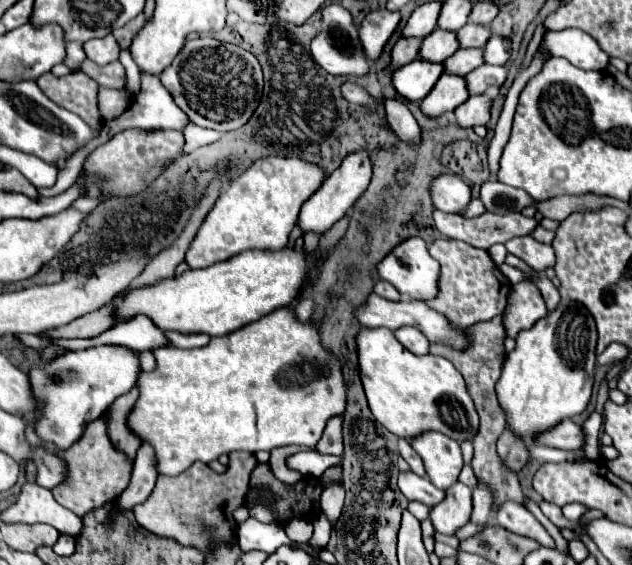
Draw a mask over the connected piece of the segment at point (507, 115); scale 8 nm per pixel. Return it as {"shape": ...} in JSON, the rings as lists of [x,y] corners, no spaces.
{"shape":[[[534,58],[534,60],[532,60],[532,64],[530,64],[526,70],[522,70],[522,72],[516,76],[516,80],[514,80],[506,95],[503,109],[495,128],[495,134],[488,143],[488,168],[492,178],[496,178],[496,172],[498,172],[499,169],[499,159],[503,152],[504,146],[510,137],[513,116],[516,111],[519,95],[526,86],[526,82],[540,72],[542,64],[544,64],[544,60]]]}

